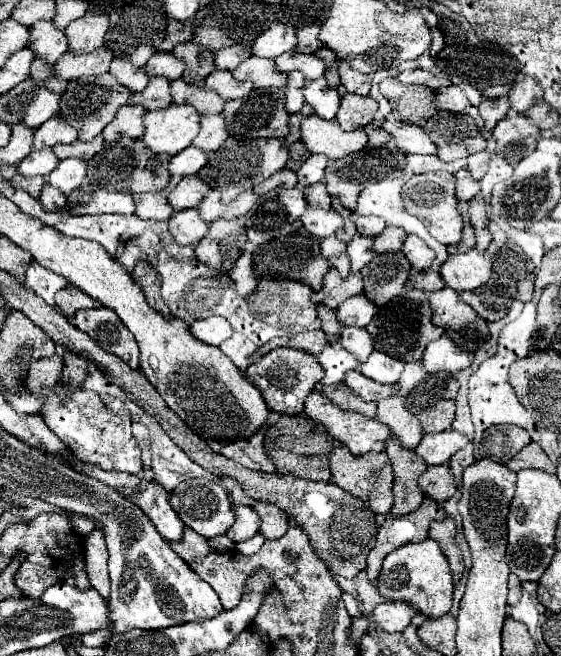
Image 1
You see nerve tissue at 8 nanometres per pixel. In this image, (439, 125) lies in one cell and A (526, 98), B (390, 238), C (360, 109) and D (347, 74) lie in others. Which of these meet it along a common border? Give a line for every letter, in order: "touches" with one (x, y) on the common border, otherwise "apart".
A: apart
B: apart
C: apart
D: apart

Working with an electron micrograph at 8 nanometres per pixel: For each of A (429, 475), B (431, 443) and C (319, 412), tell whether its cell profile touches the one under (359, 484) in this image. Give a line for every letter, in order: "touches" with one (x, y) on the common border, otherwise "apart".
A: apart
B: apart
C: touches (353, 453)

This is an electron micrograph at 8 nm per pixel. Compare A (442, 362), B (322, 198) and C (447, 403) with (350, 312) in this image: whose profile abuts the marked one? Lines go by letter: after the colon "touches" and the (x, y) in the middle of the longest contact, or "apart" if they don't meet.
A: apart
B: apart
C: apart

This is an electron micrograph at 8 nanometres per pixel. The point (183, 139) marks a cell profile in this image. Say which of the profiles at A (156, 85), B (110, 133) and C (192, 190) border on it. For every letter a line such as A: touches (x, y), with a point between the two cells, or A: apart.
A: touches (158, 109)
B: touches (143, 125)
C: apart

